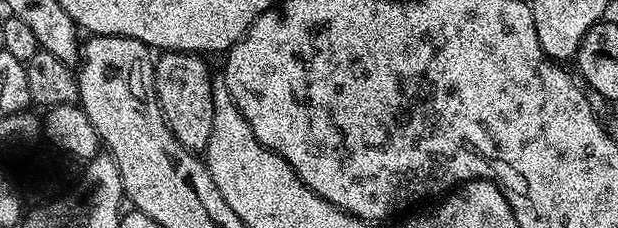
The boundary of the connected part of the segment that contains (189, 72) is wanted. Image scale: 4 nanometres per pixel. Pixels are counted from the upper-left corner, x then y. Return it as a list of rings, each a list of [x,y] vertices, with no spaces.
[[[167,50],[156,55],[153,64],[155,88],[165,123],[171,128],[175,140],[183,148],[194,152],[204,152],[207,140],[211,140],[211,120],[215,120],[213,107],[213,80],[209,66],[200,54],[190,54],[187,50]]]

